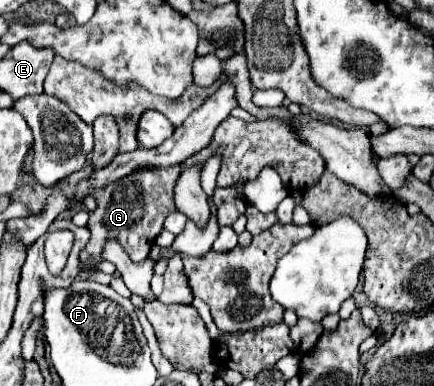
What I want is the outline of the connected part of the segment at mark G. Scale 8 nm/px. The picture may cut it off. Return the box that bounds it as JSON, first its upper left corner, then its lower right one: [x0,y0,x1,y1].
[79,166,181,272]

